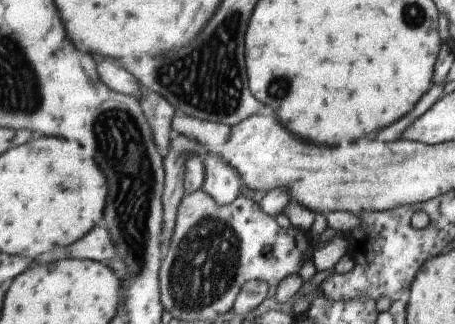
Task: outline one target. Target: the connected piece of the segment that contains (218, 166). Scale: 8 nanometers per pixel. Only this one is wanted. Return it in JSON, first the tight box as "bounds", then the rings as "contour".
{"bounds":[204,150,244,204],"contour":[[[209,150],[205,165],[204,190],[207,190],[220,204],[233,203],[243,191],[244,179],[240,173],[213,150]]]}

